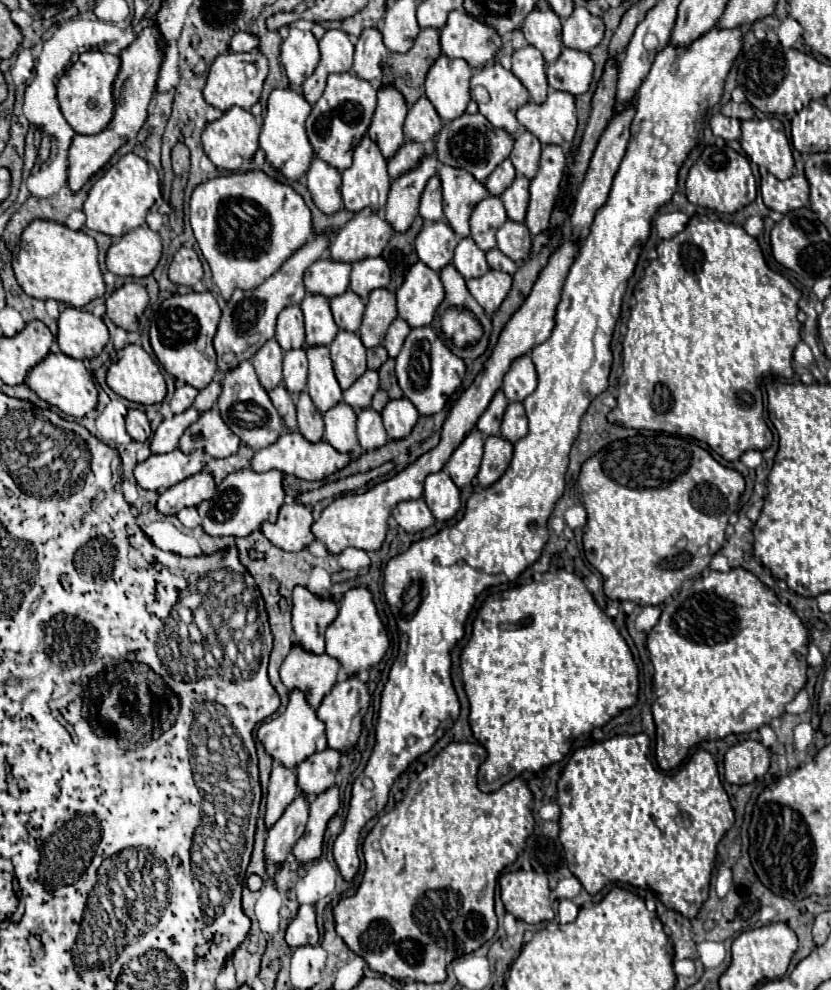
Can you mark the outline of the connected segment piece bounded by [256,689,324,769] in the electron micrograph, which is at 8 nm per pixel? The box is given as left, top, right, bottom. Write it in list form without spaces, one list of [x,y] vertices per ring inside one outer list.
[[[296,689],[290,693],[290,703],[286,711],[280,717],[260,725],[256,735],[262,747],[266,749],[266,753],[274,759],[274,763],[280,763],[282,767],[288,767],[288,769],[296,769],[302,761],[306,761],[310,755],[316,753],[316,741],[318,737],[324,735],[324,725],[322,721],[318,721],[316,711],[310,709],[304,693]]]

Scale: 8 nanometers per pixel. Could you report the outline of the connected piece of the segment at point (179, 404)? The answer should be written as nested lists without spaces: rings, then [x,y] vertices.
[[[178,383],[176,385],[176,393],[174,393],[172,401],[170,401],[172,413],[178,415],[178,413],[184,413],[186,409],[190,409],[192,403],[194,403],[194,399],[196,399],[196,395],[198,395],[198,391],[194,387],[190,387],[186,383]]]

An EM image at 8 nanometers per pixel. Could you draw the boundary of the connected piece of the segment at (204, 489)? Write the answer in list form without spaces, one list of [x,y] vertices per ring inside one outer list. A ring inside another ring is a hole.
[[[202,471],[194,477],[182,481],[182,485],[174,485],[174,489],[166,489],[156,503],[156,509],[162,515],[176,515],[184,507],[198,507],[202,501],[208,501],[214,495],[216,483],[210,473]]]

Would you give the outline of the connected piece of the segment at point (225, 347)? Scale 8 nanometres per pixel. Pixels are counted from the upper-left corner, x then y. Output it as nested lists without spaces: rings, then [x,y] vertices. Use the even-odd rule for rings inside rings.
[[[314,235],[310,237],[310,241],[298,249],[298,253],[294,253],[294,257],[290,257],[290,261],[286,261],[286,265],[282,265],[282,269],[278,273],[274,273],[274,277],[266,279],[258,289],[252,291],[234,291],[232,299],[224,305],[222,309],[222,319],[218,325],[218,333],[214,337],[214,347],[218,353],[218,369],[220,371],[230,371],[236,369],[242,361],[248,361],[254,357],[254,353],[274,337],[274,329],[276,329],[276,317],[284,307],[290,305],[298,305],[306,291],[302,289],[302,277],[304,271],[318,261],[320,257],[326,255],[326,249],[330,245],[330,237],[328,235]]]

